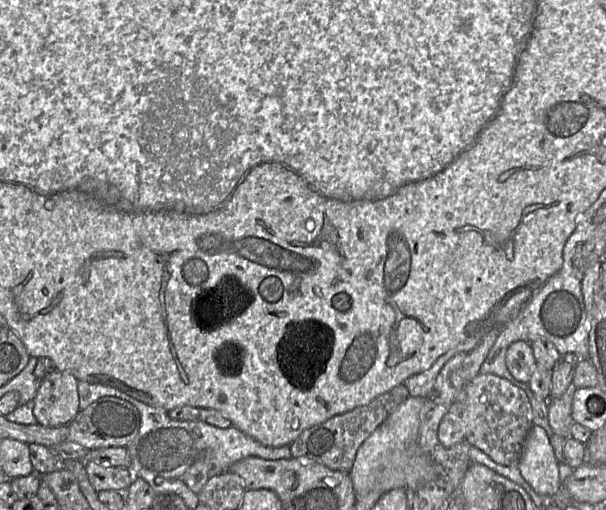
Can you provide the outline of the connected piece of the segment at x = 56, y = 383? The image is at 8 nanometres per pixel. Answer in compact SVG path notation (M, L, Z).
M48 372L32 401L33 414L39 425L69 425L80 412L78 380L68 372Z

